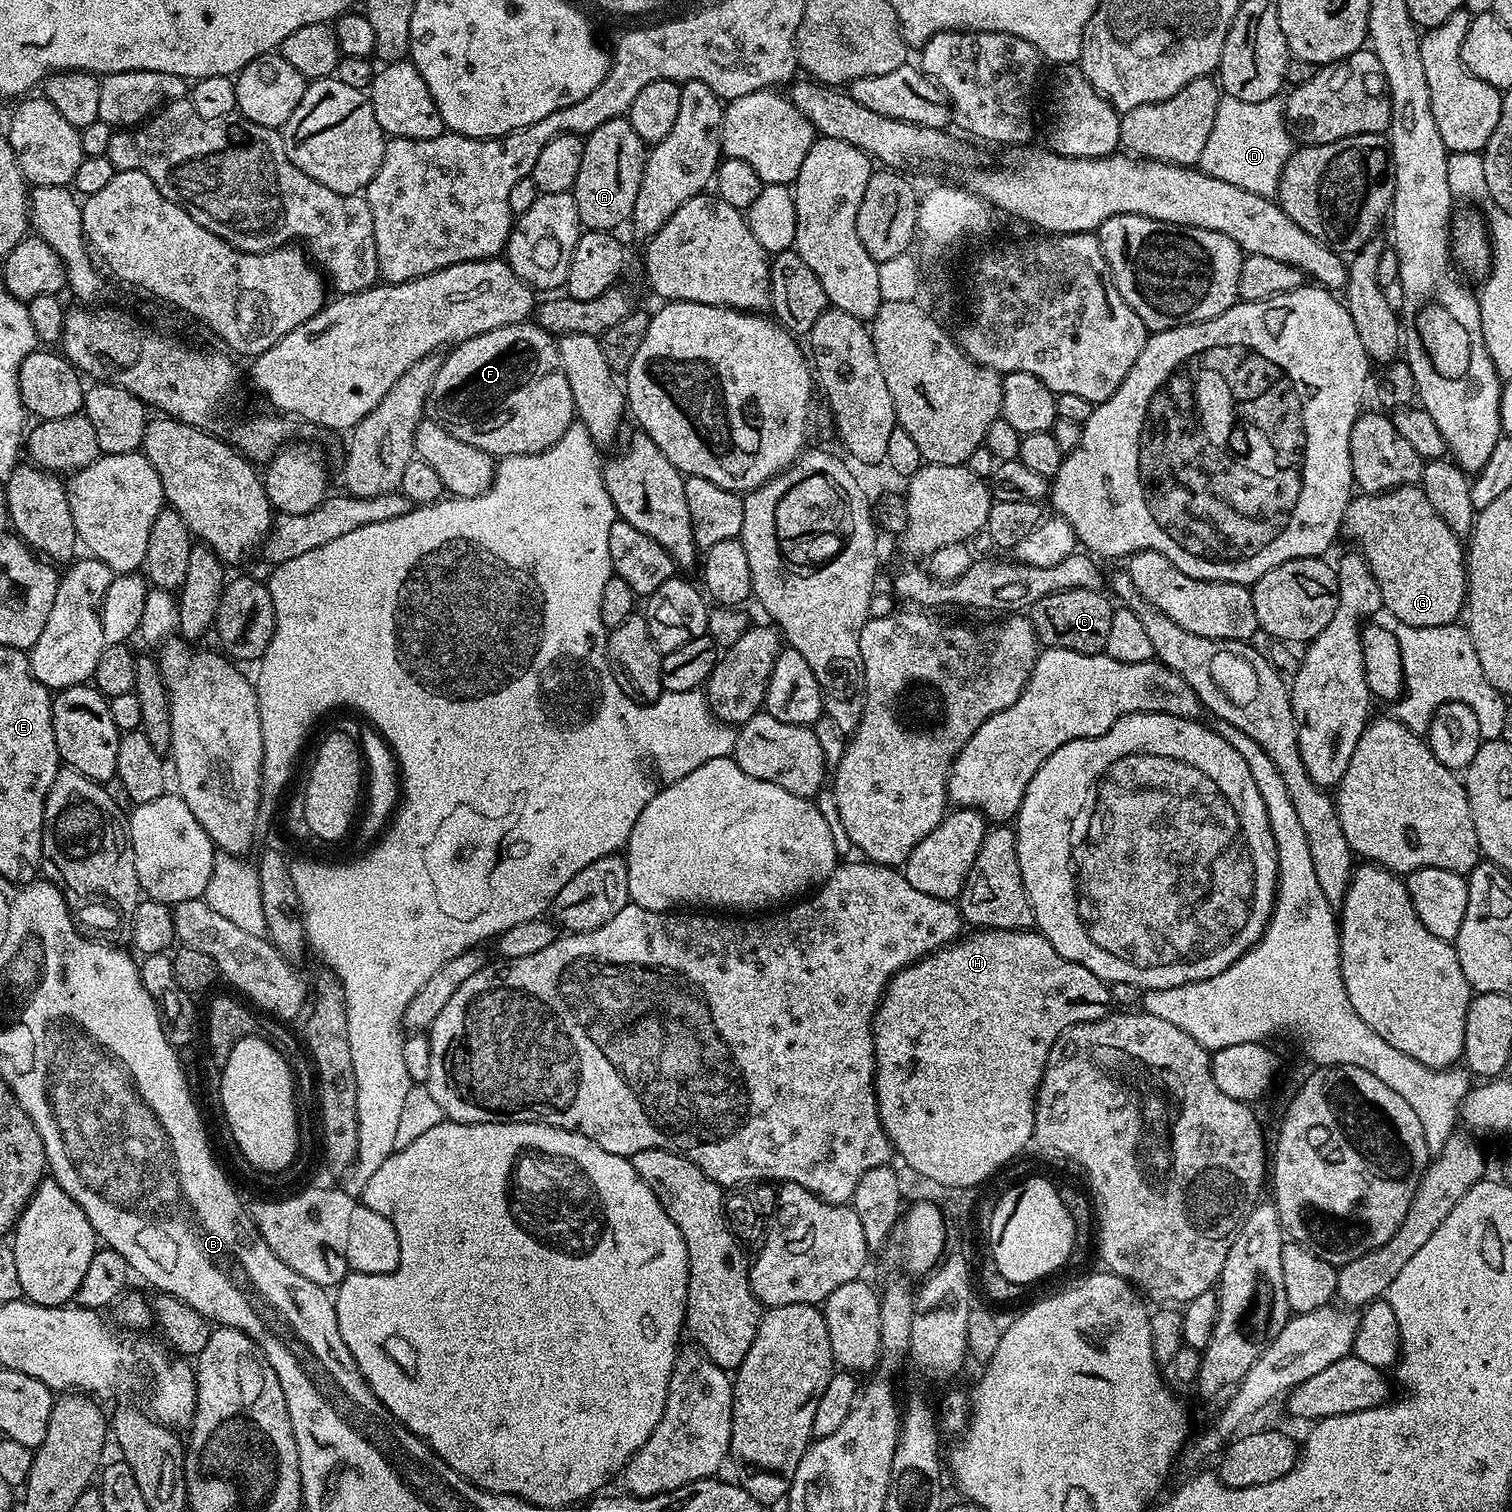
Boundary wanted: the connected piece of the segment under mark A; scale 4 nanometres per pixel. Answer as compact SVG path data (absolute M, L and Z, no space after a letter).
M624 116L602 122L598 130L586 137L582 150L582 166L571 194L578 206L578 218L585 229L612 232L619 224L627 225L632 218L638 186L642 183L646 143Z

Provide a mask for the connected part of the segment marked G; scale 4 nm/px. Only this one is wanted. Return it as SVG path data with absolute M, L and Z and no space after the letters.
M1409 486L1357 495L1348 502L1342 528L1356 539L1355 547L1370 566L1374 578L1378 578L1384 608L1393 616L1393 621L1406 626L1446 626L1461 619L1468 599L1466 548L1461 537L1454 535L1450 526L1442 522L1438 510L1430 506L1430 498L1426 498L1423 488Z

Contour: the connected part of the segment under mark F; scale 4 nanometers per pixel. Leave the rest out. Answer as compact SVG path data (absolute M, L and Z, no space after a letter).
M525 322L522 324L511 324L502 326L498 330L490 330L486 334L478 334L469 340L463 340L461 344L455 345L440 361L440 369L434 378L434 386L430 386L430 394L426 398L424 411L427 419L433 420L446 434L458 438L462 442L470 442L470 446L478 446L478 450L486 450L494 458L503 458L506 456L521 456L522 454L534 454L554 446L562 434L574 423L576 416L576 407L574 398L570 394L570 382L566 382L566 374L560 365L560 355L556 349L556 340L549 333L545 332L539 324L535 322Z

